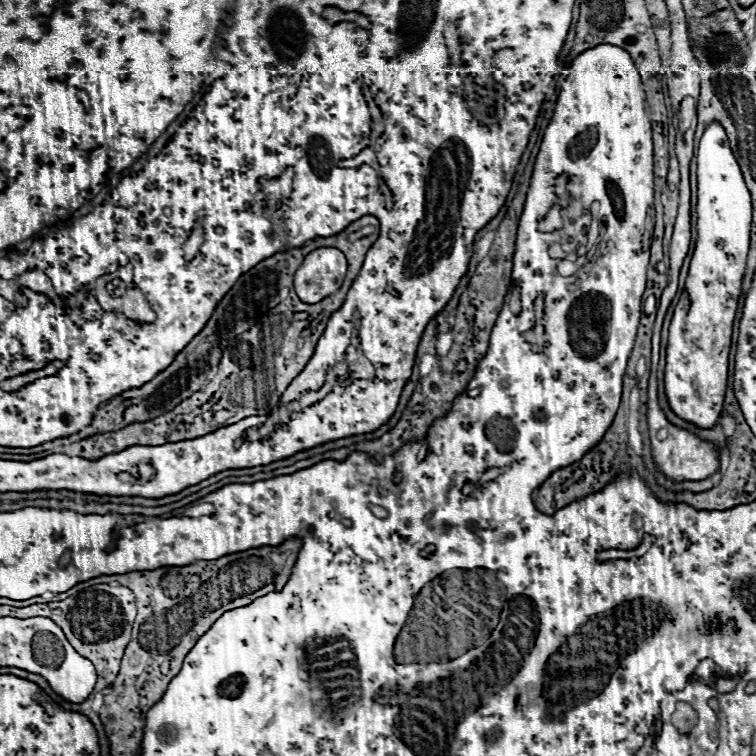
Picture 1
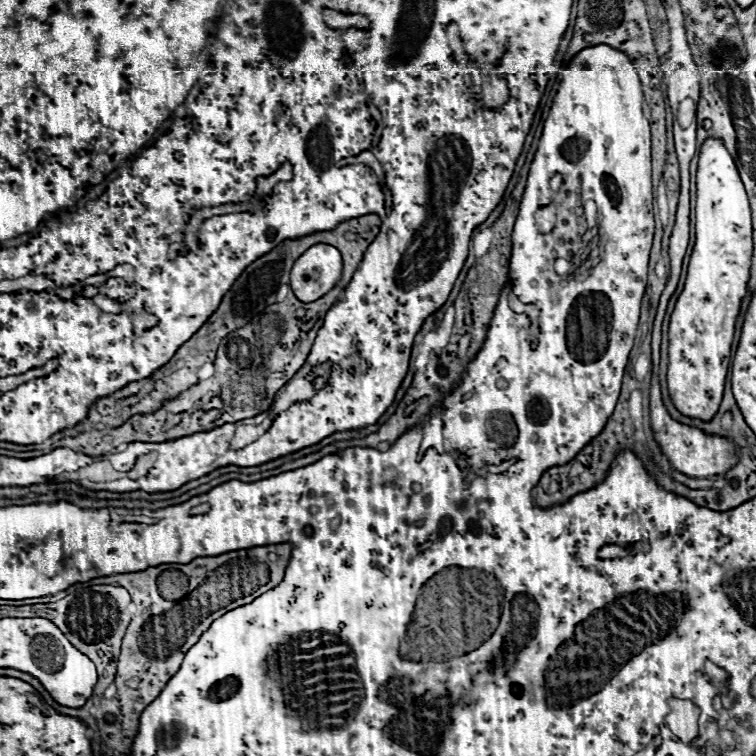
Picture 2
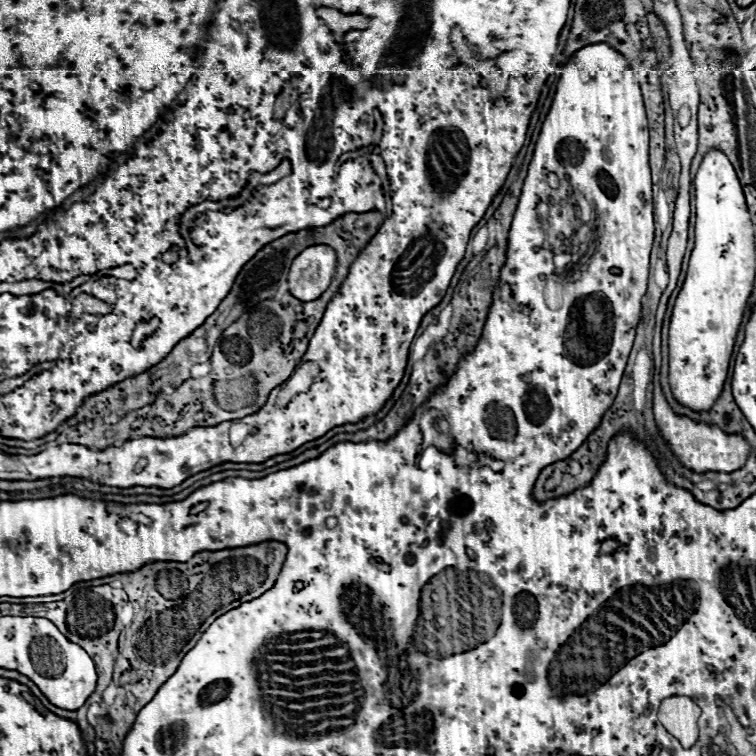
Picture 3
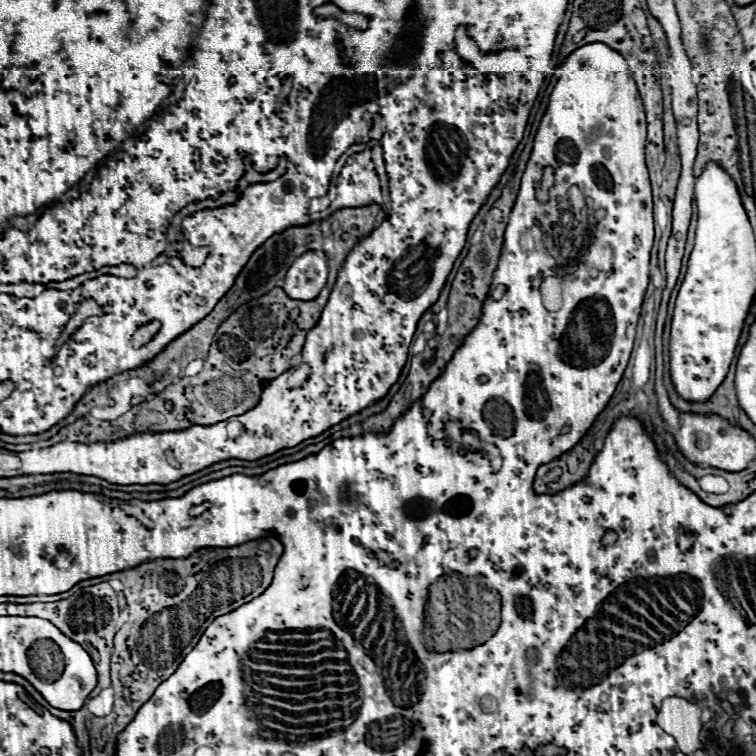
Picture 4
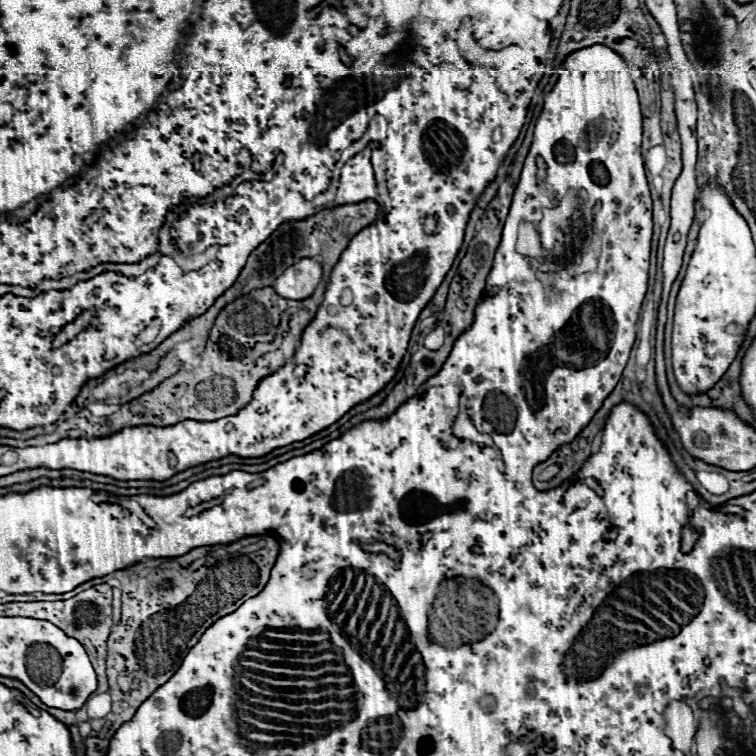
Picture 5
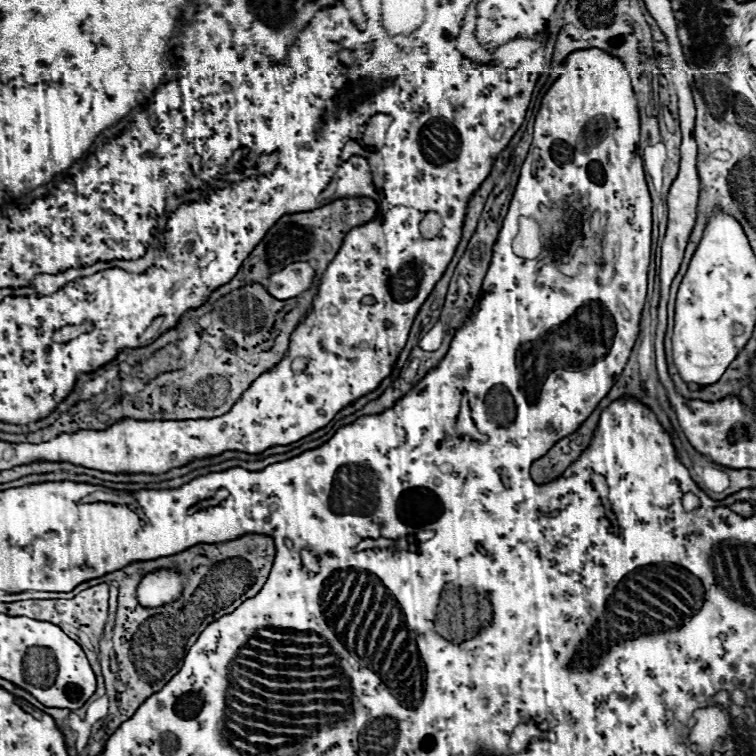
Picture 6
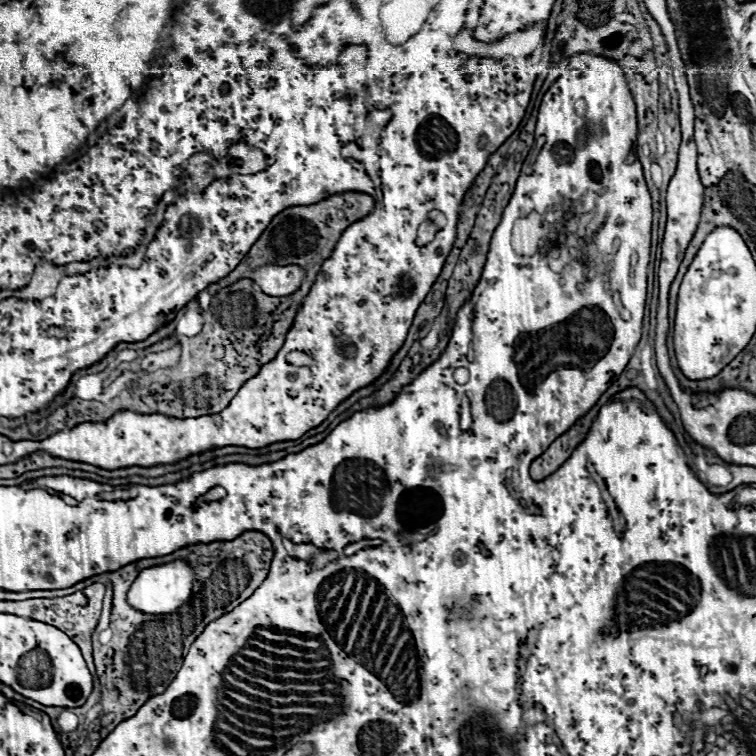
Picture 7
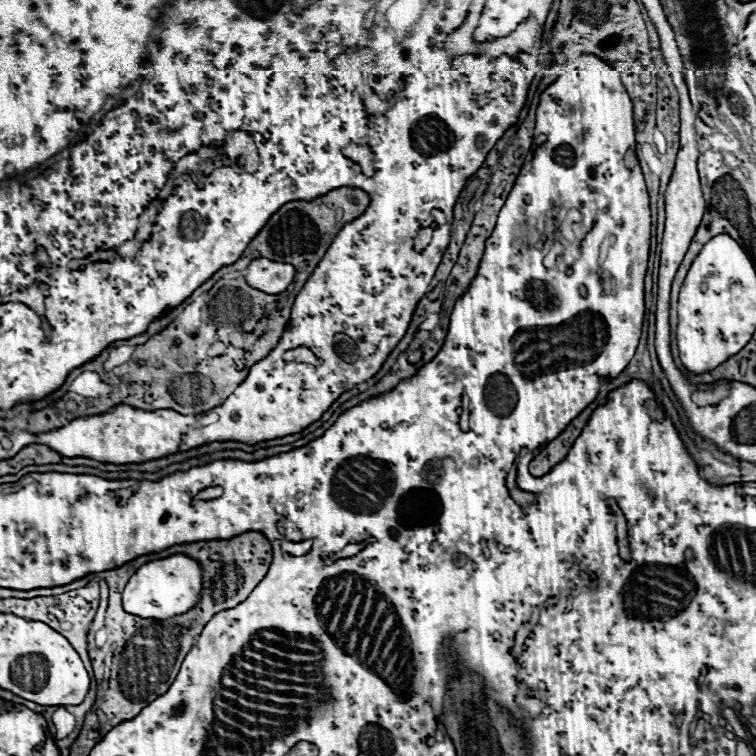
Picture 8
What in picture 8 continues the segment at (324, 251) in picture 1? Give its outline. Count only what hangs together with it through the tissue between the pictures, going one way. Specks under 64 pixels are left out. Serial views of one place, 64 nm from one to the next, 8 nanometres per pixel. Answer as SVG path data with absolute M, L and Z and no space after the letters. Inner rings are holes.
M258 258L250 262L246 280L252 288L258 288L268 294L280 294L288 290L288 286L294 282L294 276L296 268L292 264L280 264L268 258Z

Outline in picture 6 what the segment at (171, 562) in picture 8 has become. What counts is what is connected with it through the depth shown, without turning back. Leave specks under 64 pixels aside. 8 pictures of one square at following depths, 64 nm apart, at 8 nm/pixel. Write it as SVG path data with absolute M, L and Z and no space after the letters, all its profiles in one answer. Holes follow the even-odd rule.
M160 570L144 576L138 586L138 600L142 606L156 608L174 602L184 588L184 576L172 570Z

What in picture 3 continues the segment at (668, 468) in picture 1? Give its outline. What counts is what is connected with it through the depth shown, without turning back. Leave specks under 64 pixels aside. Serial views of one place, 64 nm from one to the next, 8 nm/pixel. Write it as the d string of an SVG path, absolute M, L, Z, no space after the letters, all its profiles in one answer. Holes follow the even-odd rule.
M654 380L654 406L652 406L652 410L654 410L654 420L656 420L656 426L662 434L662 438L666 440L666 444L670 446L670 450L674 452L674 456L678 458L678 462L684 468L690 468L698 474L702 474L702 472L734 472L734 470L742 468L742 464L746 462L750 446L742 436L726 434L718 426L706 426L706 424L692 422L690 418L676 416L664 400L658 380Z

